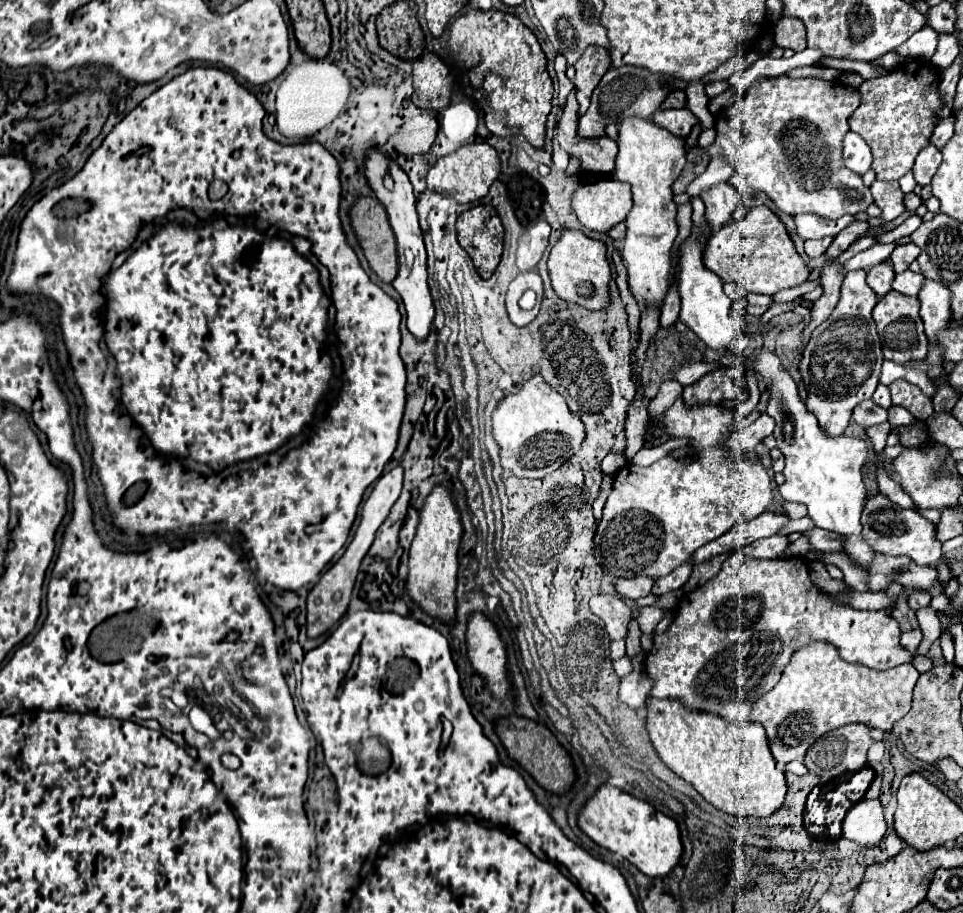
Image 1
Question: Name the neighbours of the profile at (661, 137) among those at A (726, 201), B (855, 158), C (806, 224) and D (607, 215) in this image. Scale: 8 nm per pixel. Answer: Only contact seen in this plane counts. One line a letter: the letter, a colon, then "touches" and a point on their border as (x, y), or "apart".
A: apart
B: apart
C: apart
D: touches (631, 191)

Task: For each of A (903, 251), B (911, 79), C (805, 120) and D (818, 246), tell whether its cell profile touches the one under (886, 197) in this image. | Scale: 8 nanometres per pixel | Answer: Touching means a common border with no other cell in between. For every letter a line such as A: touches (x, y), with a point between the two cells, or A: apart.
A: apart
B: touches (887, 180)
C: touches (871, 195)
D: apart

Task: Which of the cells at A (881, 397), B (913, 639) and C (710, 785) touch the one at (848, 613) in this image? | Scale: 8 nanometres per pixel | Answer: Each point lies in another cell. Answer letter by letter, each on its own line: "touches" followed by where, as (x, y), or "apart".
A: apart
B: touches (904, 645)
C: touches (698, 708)

